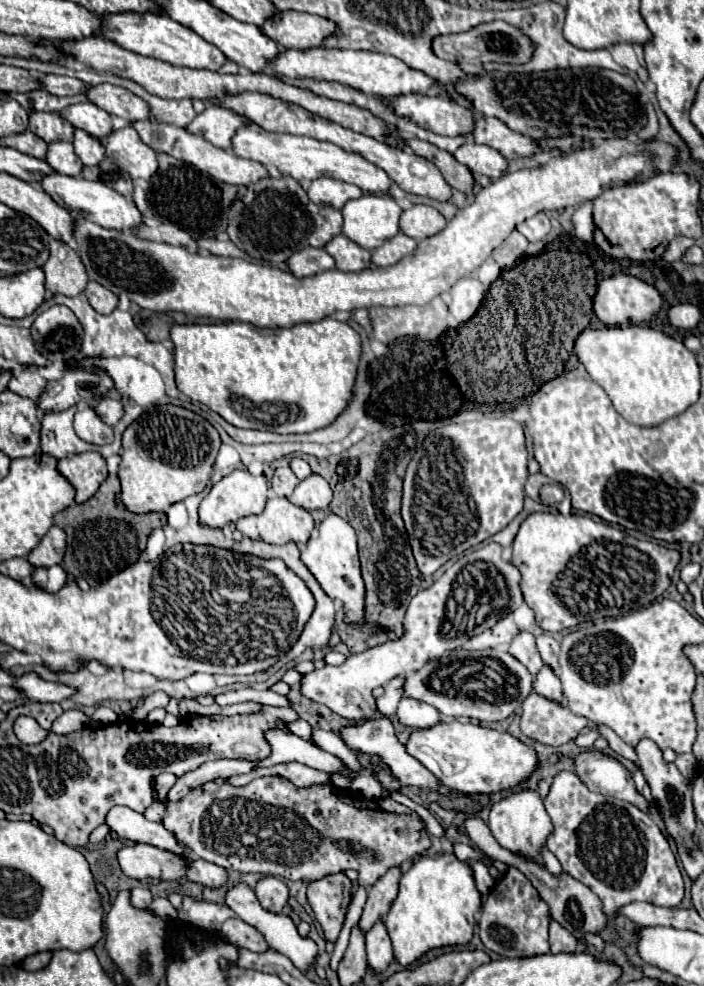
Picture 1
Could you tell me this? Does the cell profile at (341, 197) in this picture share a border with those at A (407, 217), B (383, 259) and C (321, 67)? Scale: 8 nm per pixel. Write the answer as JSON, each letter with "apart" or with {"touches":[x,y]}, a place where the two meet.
{"A":"apart","B":"apart","C":"apart"}

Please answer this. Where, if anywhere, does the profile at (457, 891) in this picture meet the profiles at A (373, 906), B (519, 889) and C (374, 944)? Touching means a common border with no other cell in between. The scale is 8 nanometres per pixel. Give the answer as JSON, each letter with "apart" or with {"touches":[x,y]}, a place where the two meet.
{"A":{"touches":[394,898]},"B":{"touches":[476,917]},"C":{"touches":[389,938]}}

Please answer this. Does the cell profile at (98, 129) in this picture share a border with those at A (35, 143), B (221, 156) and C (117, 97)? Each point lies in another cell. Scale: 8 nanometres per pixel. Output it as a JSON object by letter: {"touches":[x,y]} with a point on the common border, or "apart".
{"A":"apart","B":"apart","C":{"touches":[101,108]}}

